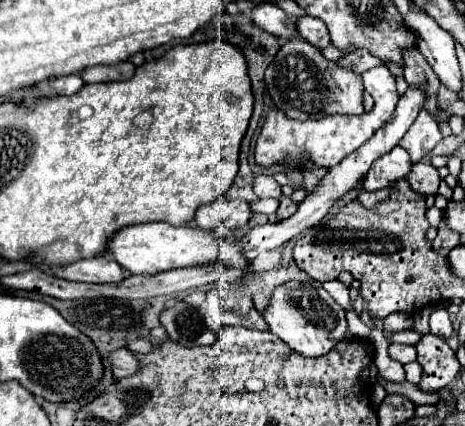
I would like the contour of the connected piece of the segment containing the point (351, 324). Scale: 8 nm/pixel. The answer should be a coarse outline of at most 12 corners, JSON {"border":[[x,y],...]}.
{"border":[[363,304],[360,317],[352,308],[346,311],[349,331],[368,338],[375,325]]}

